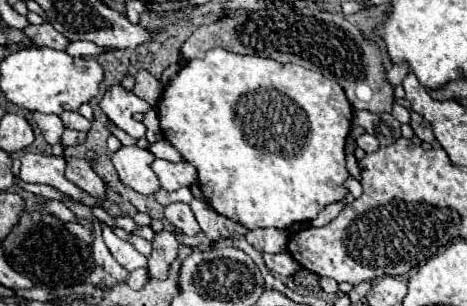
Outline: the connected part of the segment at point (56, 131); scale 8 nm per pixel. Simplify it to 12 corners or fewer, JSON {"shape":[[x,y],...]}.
{"shape":[[35,111],[39,125],[49,145],[61,141],[65,127],[57,115]]}

